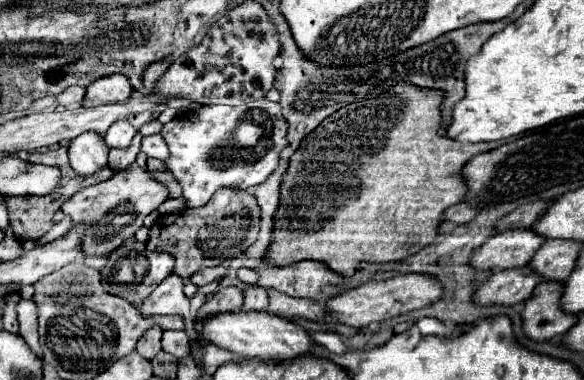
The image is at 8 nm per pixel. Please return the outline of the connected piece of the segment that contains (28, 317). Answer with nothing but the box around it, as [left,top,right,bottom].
[16,300,42,360]

